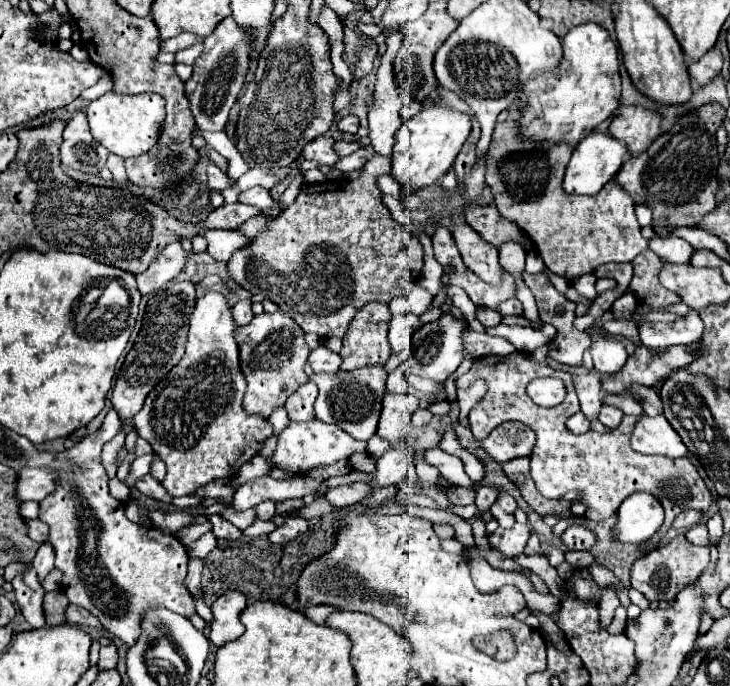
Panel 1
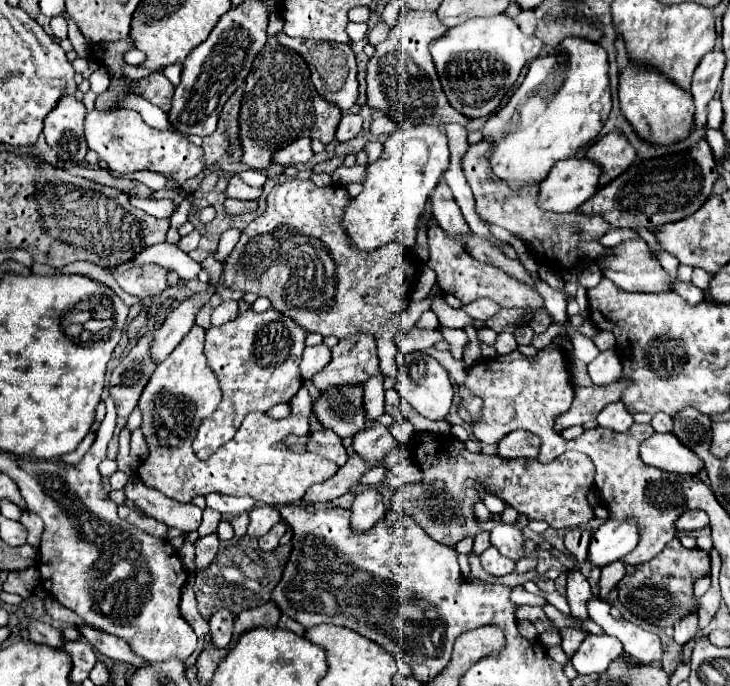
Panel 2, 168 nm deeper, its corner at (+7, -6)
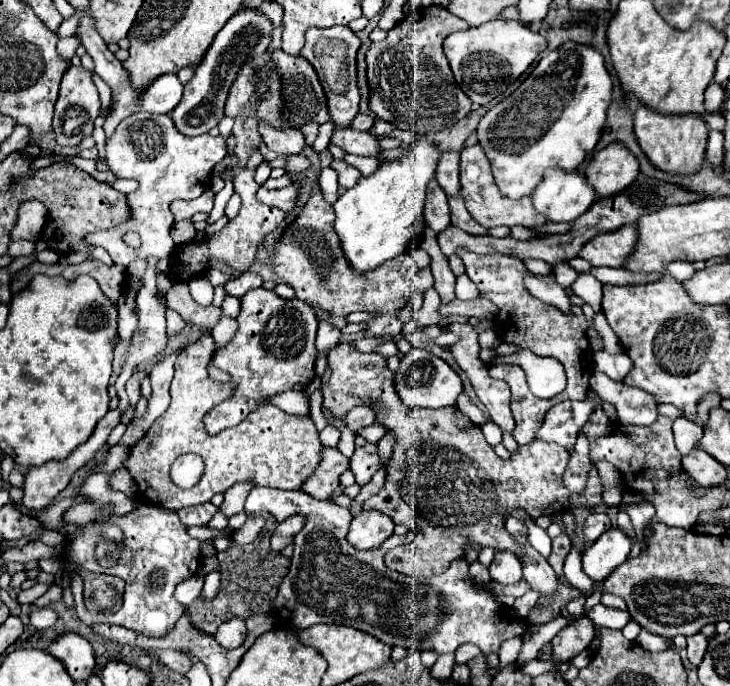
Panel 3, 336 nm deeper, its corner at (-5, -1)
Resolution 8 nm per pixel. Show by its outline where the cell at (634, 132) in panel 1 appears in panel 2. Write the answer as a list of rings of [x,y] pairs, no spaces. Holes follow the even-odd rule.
[[[614,130],[594,142],[588,148],[586,158],[602,166],[600,186],[604,186],[636,162],[636,150],[620,130]]]

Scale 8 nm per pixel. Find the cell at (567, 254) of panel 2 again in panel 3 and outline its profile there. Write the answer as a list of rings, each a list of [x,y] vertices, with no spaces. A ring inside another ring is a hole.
[[[472,145],[472,147],[464,147],[460,153],[460,187],[462,187],[462,195],[466,201],[466,209],[468,213],[486,229],[490,227],[514,227],[514,225],[524,225],[524,227],[536,227],[536,225],[544,225],[546,219],[536,215],[536,209],[532,207],[532,199],[524,197],[520,201],[512,201],[512,199],[504,199],[492,179],[492,169],[490,163],[482,151],[480,145]]]

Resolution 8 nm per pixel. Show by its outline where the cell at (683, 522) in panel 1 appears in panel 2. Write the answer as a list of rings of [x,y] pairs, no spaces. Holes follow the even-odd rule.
[[[700,510],[684,512],[676,522],[676,530],[700,530],[704,526],[708,526],[708,516]]]

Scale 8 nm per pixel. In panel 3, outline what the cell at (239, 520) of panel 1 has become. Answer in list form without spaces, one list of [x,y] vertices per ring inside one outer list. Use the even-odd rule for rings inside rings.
[[[256,515],[256,517],[248,517],[246,519],[246,523],[238,529],[238,531],[232,531],[232,541],[234,543],[238,543],[238,545],[246,545],[246,543],[252,543],[258,535],[260,535],[260,531],[264,529],[264,519],[260,517],[260,515]]]

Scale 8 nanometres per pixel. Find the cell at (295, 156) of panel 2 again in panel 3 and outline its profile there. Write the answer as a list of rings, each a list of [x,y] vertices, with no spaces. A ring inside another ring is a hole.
[[[258,121],[258,133],[270,151],[276,155],[296,155],[304,147],[304,135],[296,129],[276,129],[266,121]]]

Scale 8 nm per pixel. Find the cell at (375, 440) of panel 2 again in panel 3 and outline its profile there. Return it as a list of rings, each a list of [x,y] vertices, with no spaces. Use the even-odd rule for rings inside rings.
[[[364,445],[364,447],[356,449],[354,455],[350,457],[350,467],[348,469],[354,473],[358,485],[366,485],[372,479],[372,475],[380,469],[380,459],[378,459],[378,453],[376,453],[376,445]]]

